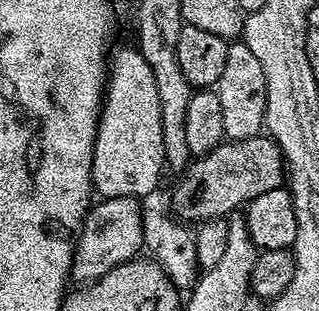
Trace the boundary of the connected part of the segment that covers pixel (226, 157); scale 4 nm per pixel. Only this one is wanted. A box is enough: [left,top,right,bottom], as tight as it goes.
[170,136,288,224]

